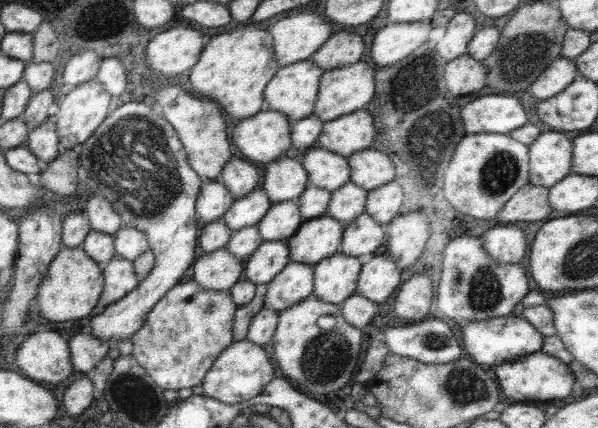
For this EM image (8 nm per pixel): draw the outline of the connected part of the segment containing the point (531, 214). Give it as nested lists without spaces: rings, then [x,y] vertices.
[[[526,183],[507,201],[503,209],[499,211],[498,217],[505,223],[549,219],[553,208],[548,197],[548,187]]]

